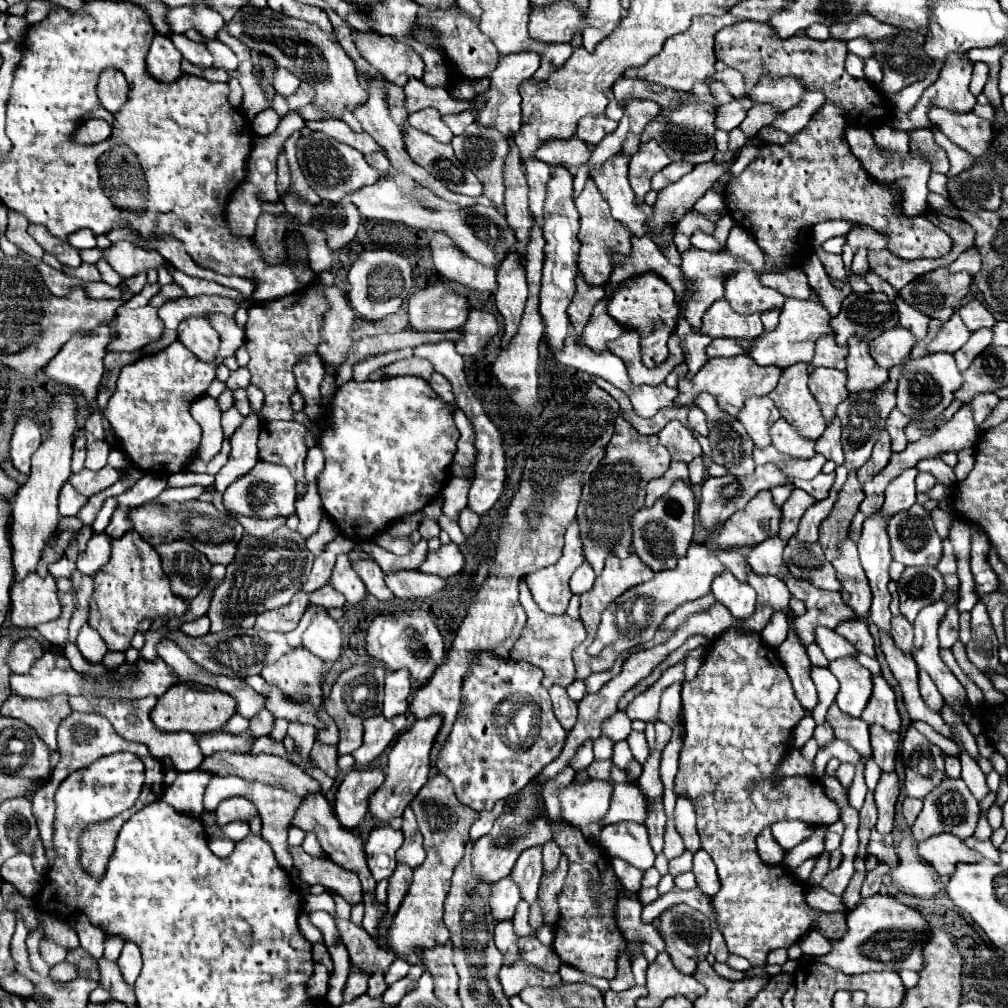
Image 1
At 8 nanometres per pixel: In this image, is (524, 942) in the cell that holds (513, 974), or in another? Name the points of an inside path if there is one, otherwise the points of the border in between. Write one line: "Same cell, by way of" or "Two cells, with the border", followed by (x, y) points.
Two cells, with the border (519, 957), (538, 967), (541, 971), (552, 974), (559, 972)

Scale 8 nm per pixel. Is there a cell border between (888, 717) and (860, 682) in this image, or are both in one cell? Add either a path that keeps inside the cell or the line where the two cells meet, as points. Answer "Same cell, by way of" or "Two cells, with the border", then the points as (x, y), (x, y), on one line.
Two cells, with the border (861, 718), (861, 715), (863, 714), (863, 711), (865, 710), (867, 703), (869, 702), (869, 697), (871, 697), (872, 695), (872, 674)

